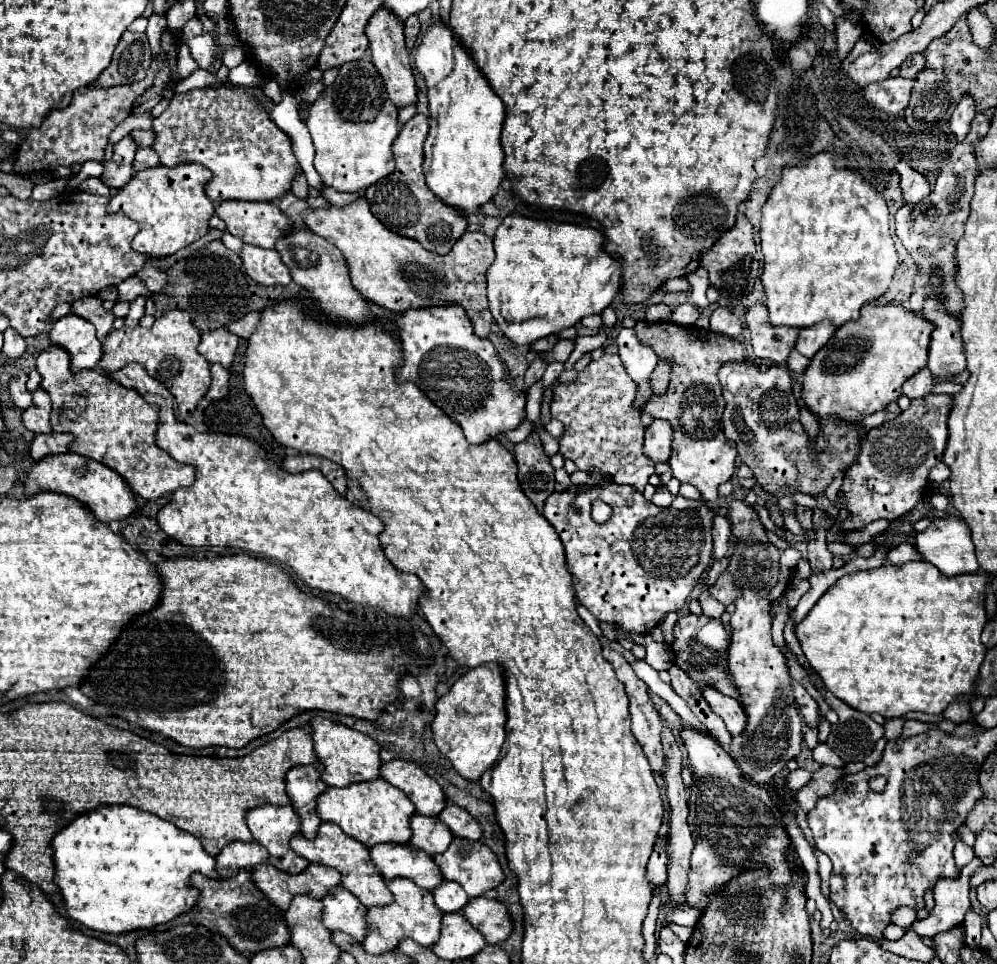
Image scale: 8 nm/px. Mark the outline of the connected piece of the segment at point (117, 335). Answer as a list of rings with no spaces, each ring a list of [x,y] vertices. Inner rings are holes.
[[[170,310],[160,318],[156,318],[152,328],[124,326],[120,330],[112,330],[102,342],[104,354],[98,362],[98,368],[112,374],[132,362],[142,364],[152,378],[160,380],[170,390],[170,394],[178,404],[178,414],[186,418],[196,410],[198,402],[204,398],[206,388],[210,384],[210,364],[206,362],[204,356],[198,354],[196,350],[198,344],[200,344],[200,330],[194,328],[190,314],[182,310]]]

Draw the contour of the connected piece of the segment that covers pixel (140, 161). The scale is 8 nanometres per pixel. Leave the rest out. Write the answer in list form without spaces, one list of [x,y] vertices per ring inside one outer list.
[[[138,148],[136,158],[132,162],[134,172],[146,170],[146,168],[154,168],[154,166],[158,166],[158,154],[152,148]]]

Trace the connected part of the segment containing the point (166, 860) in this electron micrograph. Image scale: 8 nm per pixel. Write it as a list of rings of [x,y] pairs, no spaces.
[[[102,806],[94,812],[88,812],[88,816],[80,816],[64,832],[54,836],[52,850],[56,864],[54,880],[62,892],[66,914],[96,932],[122,934],[132,930],[150,930],[158,924],[166,924],[198,904],[198,888],[190,884],[190,876],[194,872],[200,872],[208,878],[218,878],[214,856],[202,848],[196,836],[132,806]]]

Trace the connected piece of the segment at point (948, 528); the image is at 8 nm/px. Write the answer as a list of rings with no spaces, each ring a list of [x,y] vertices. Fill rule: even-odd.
[[[952,516],[934,518],[932,524],[924,532],[918,532],[914,536],[914,546],[926,562],[934,564],[946,576],[974,574],[980,568],[978,560],[976,560],[976,550],[974,550],[974,544],[972,544],[970,528],[962,518],[952,518]]]

